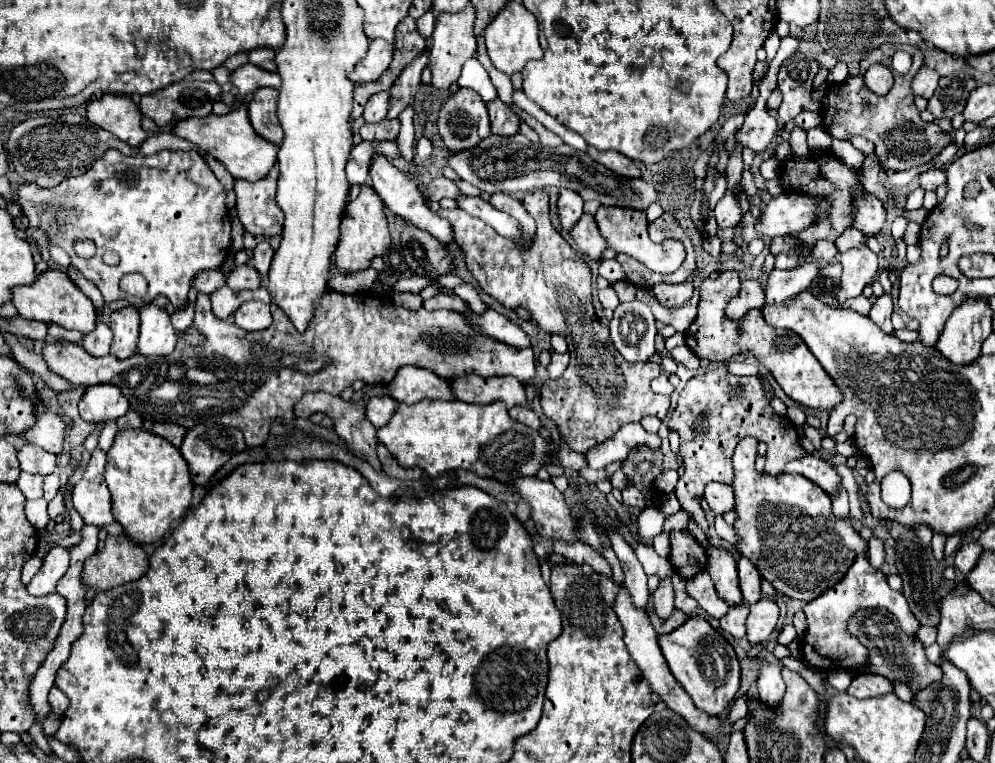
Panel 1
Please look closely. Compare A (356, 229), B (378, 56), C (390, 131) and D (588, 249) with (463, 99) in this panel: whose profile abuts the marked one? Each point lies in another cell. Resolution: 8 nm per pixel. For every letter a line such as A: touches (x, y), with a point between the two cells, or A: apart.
A: apart
B: apart
C: apart
D: apart

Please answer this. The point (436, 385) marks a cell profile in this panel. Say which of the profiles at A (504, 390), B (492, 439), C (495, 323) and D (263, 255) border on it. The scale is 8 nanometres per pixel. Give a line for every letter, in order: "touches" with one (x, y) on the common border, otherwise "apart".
A: touches (453, 389)
B: touches (426, 399)
C: apart
D: apart

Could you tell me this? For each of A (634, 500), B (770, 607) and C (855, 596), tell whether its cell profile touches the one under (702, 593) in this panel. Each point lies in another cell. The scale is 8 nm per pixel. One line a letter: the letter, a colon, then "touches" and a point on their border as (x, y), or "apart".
A: apart
B: apart
C: apart

